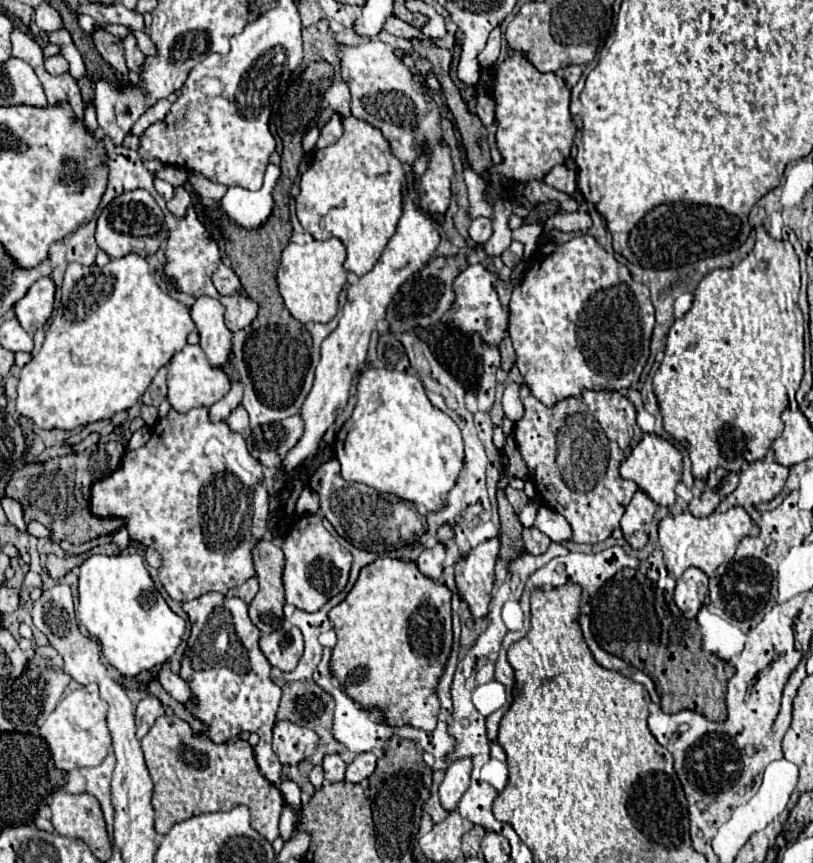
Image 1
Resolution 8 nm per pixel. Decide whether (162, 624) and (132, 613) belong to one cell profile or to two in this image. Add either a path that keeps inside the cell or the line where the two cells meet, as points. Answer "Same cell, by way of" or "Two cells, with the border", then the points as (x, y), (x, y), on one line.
Same cell, by way of (144, 623)

